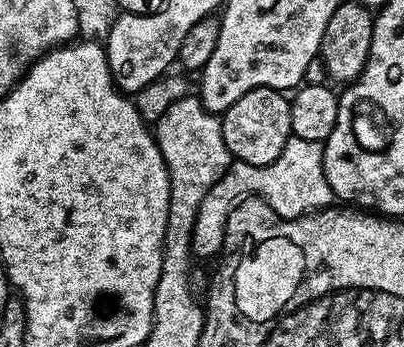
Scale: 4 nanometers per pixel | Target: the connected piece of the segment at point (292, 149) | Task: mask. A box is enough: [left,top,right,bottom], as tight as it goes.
[191,136,336,258]

